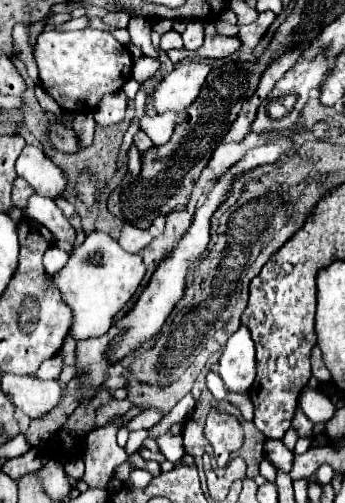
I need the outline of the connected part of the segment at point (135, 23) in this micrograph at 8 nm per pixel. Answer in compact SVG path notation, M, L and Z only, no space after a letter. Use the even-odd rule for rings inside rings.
M132 16L130 18L130 24L128 24L128 32L130 32L130 38L132 38L132 44L134 46L138 46L146 56L160 60L160 52L152 46L152 40L150 40L152 24L146 18Z

